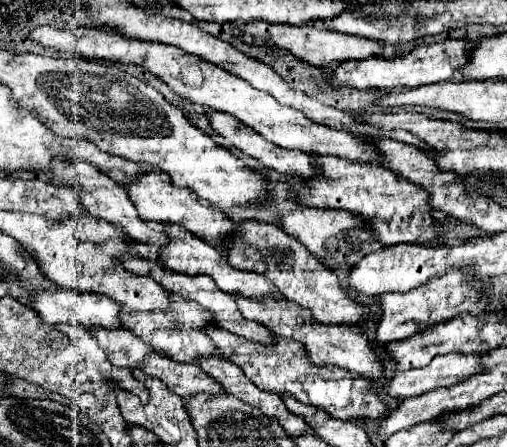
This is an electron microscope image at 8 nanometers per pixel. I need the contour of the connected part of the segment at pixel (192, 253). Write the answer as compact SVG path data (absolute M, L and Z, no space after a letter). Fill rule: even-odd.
M167 224L165 234L171 236L171 242L161 248L161 260L171 270L183 272L183 274L207 274L215 280L215 284L223 292L243 296L243 298L249 298L249 300L283 300L283 294L279 292L279 288L269 278L265 278L261 274L255 274L255 272L241 272L241 270L233 268L223 254L219 254L213 246L205 244L201 238L187 232L185 228L175 226L175 224Z

